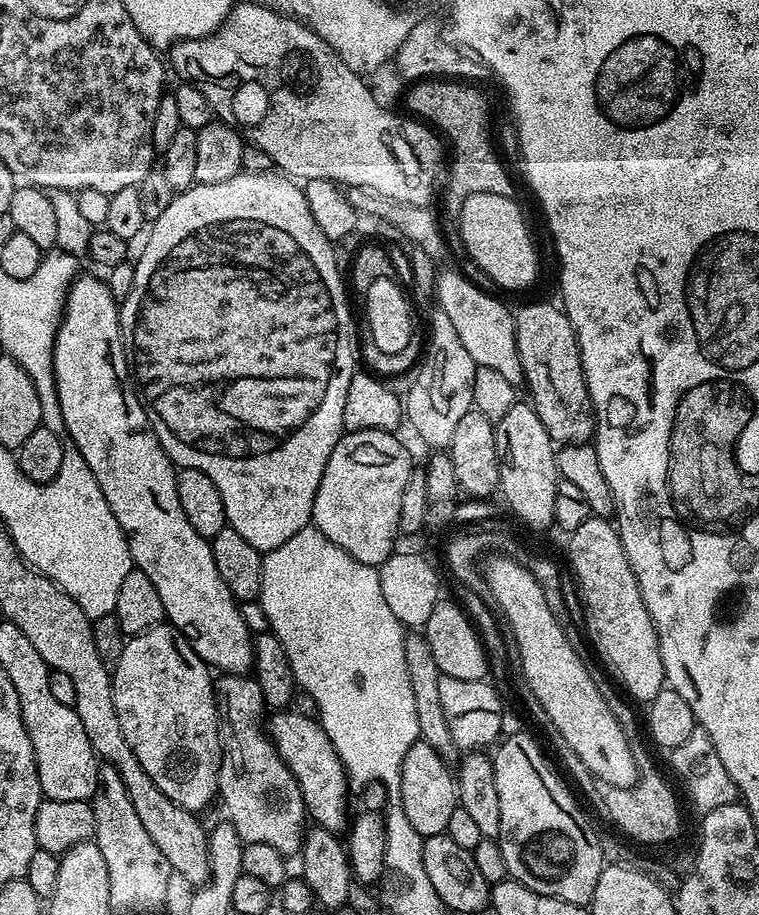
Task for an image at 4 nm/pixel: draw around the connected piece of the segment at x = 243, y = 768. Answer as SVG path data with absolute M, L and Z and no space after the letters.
M248 674L215 677L214 687L222 713L222 751L220 753L219 799L224 799L227 819L238 830L245 845L265 843L285 858L301 851L306 833L306 813L302 790L292 771L282 762L262 725L266 705L258 682Z

